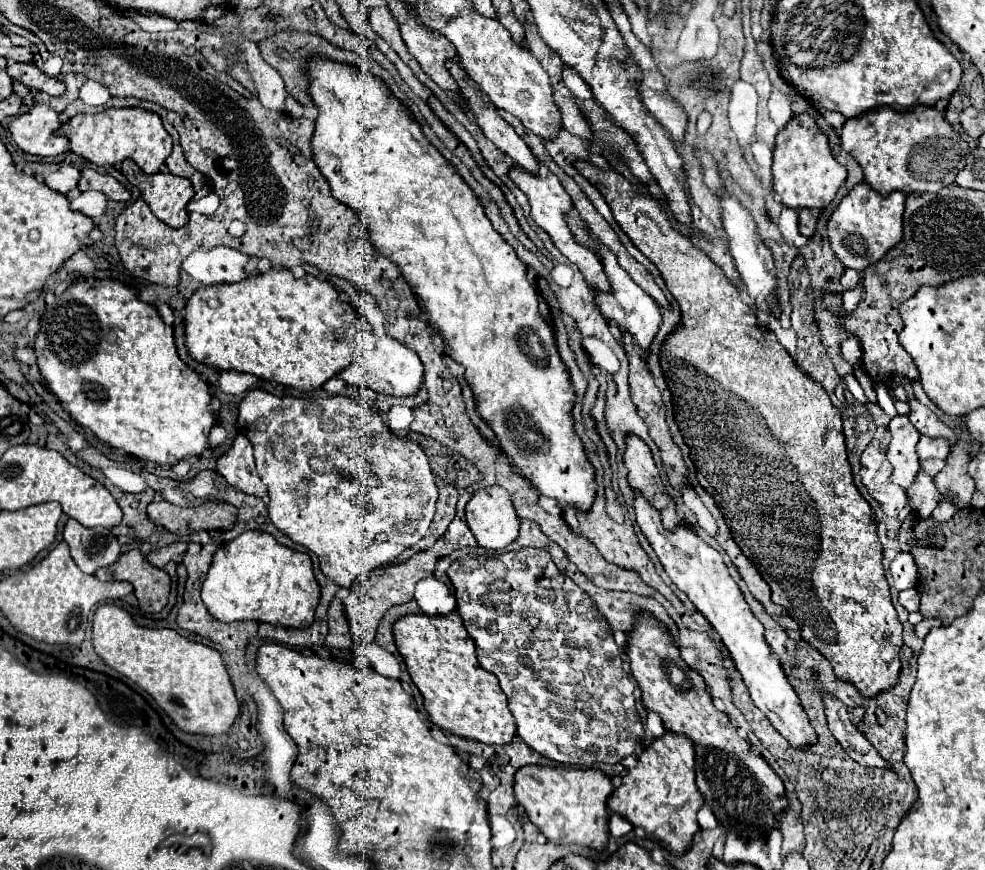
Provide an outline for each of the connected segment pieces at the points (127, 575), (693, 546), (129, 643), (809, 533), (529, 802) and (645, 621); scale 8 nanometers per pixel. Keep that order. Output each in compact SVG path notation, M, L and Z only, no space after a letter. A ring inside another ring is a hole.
M130 550L122 554L112 566L94 572L98 580L126 580L134 586L134 594L140 602L140 610L146 614L160 612L170 594L170 576L152 566L140 550Z
M634 492L634 512L636 522L642 530L642 534L652 544L654 552L658 554L666 574L670 580L692 600L692 604L704 614L704 618L714 626L714 630L720 634L724 646L728 648L738 672L742 674L744 684L750 690L750 696L754 704L766 714L766 718L772 722L772 726L796 748L804 748L808 744L816 742L816 732L808 722L808 716L794 692L794 688L788 684L786 674L780 666L780 662L770 654L770 646L764 640L764 628L750 612L750 606L744 600L744 594L740 592L738 584L732 580L724 558L718 550L708 546L692 526L684 524L680 530L668 530L660 524L660 514L640 498L640 494Z
M116 604L98 606L92 624L96 654L146 690L182 732L204 736L228 732L240 706L224 662L214 648L192 642L170 628L142 628Z
M580 162L576 170L604 194L614 220L632 244L656 264L666 288L680 306L680 326L662 344L662 370L654 370L652 376L662 392L670 430L680 430L676 432L676 442L682 454L688 454L700 486L714 498L724 516L728 526L728 534L724 536L732 538L732 546L756 564L772 588L772 602L790 614L800 626L802 638L826 656L830 664L834 660L832 668L840 680L852 682L864 696L876 696L894 686L902 668L898 658L902 624L892 606L890 586L884 576L882 544L876 532L878 522L872 506L854 486L842 416L832 406L828 394L824 394L824 386L812 382L800 370L772 330L760 328L756 312L742 302L738 288L704 250L672 226L662 202L650 194L646 184L634 184L618 168L604 170Z
M524 766L516 772L516 802L526 810L528 818L540 832L556 844L582 844L594 850L606 848L608 842L608 796L614 786L598 768L556 768L556 766Z
M640 614L640 618L636 618L636 630L628 634L626 654L630 672L642 690L644 706L662 718L666 730L684 734L696 744L696 786L712 806L716 820L742 838L768 836L770 828L776 824L774 816L788 804L784 784L762 756L750 754L750 744L730 724L728 716L714 708L704 678L692 672L680 658L672 634L668 634L660 622L652 622L648 614ZM670 664L684 672L684 678L678 684L672 684L666 670Z

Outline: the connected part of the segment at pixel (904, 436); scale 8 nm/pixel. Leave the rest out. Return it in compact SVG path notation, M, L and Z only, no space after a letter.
M894 416L888 428L892 432L892 440L888 444L888 460L894 468L892 482L908 490L920 468L920 460L916 454L916 442L920 438L920 432L908 420L908 416Z

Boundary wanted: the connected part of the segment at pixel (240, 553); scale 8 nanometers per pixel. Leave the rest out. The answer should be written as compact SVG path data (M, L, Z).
M248 530L222 544L202 584L202 602L222 622L258 620L276 626L308 628L320 600L310 556L282 546L268 532Z

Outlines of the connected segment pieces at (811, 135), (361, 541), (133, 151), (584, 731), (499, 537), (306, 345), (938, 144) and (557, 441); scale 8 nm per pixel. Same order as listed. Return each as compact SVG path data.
M808 114L794 116L788 126L776 136L774 148L774 192L788 208L826 208L834 200L838 188L846 180L846 168L838 164L830 152L828 138Z
M254 388L244 396L244 400L238 406L238 430L254 446L256 472L258 472L260 480L268 486L268 516L270 516L272 524L276 528L280 528L286 536L290 536L294 542L298 542L298 544L306 546L308 550L312 550L314 554L318 554L322 572L330 580L334 580L338 586L350 588L360 576L372 572L378 566L394 562L404 550L408 550L412 544L422 540L424 534L428 532L432 518L434 518L438 488L436 488L436 480L434 480L434 474L430 470L424 450L416 442L412 442L408 438L400 438L394 432L390 432L390 428L382 422L378 412L358 404L354 398L348 398L348 396L328 396L318 399L293 396L278 397L270 392L264 392L260 388Z
M106 108L96 114L76 114L60 126L58 134L68 136L70 150L92 164L106 166L132 158L146 174L158 172L172 152L172 138L164 130L160 116L144 108Z
M524 548L518 552L506 552L494 558L488 556L476 556L476 558L466 558L466 560L456 560L452 562L452 566L448 568L448 576L450 582L454 586L454 594L456 594L456 610L464 620L464 626L468 630L468 634L472 636L474 644L476 644L476 654L478 654L478 662L484 670L496 674L496 678L500 680L500 688L508 698L508 708L516 720L518 726L518 736L538 754L556 760L556 762L564 762L564 764L578 764L578 766L596 766L600 762L606 764L616 764L626 756L632 756L636 752L636 744L644 738L644 728L642 728L642 720L636 712L634 706L634 680L628 678L628 672L624 670L624 660L622 660L622 650L620 646L614 642L610 624L606 622L606 618L598 612L596 604L592 602L592 598L588 594L584 594L584 590L580 590L570 578L566 578L556 564L552 562L550 554L546 550L540 548Z
M502 486L478 488L466 504L466 520L482 548L502 550L518 538L518 516Z
M268 270L258 276L248 276L244 282L220 284L216 290L214 286L196 290L186 302L184 328L186 346L194 360L216 370L238 370L276 380L302 392L320 388L326 380L346 368L354 352L354 334L358 330L372 330L354 304L348 308L348 304L338 300L338 292L330 282L320 282L310 274L296 280L290 270Z
M884 106L870 110L862 116L850 118L844 122L844 130L840 134L840 146L858 160L858 164L864 170L864 180L882 196L888 196L892 190L900 190L904 194L938 192L954 182L956 174L964 168L968 156L968 142L954 132L952 124L934 106L916 106L910 112L896 112L890 106Z
M312 58L312 66L308 66L308 82L310 82L308 94L312 94L312 102L318 108L318 118L314 122L316 128L314 128L314 136L312 136L312 158L318 166L318 170L322 172L322 176L328 180L328 184L332 188L332 196L336 200L340 200L342 204L350 206L352 210L356 210L356 214L368 226L370 238L372 238L372 244L376 246L376 250L400 266L400 270L402 270L404 278L408 280L408 284L412 286L414 294L418 294L422 298L426 314L428 314L428 324L442 336L444 346L446 346L446 356L450 356L452 360L456 360L458 364L462 364L466 368L464 378L474 392L476 410L490 424L490 428L496 432L500 448L512 458L512 464L516 466L516 470L522 476L526 476L538 488L540 494L556 498L560 502L560 508L572 504L578 510L588 510L594 502L594 496L596 496L596 482L594 482L594 468L584 454L582 442L580 442L578 434L574 432L572 418L570 418L570 410L574 406L574 388L570 384L568 370L566 370L564 362L560 360L560 354L558 354L558 348L554 342L554 330L538 312L538 292L528 282L526 266L518 260L516 252L504 242L504 238L500 238L500 234L494 230L494 226L486 218L484 208L480 206L480 200L476 198L472 188L460 178L456 168L438 152L438 148L434 148L426 140L420 124L414 122L408 108L392 94L392 90L380 78L364 74L356 66L348 66L342 62L328 62L328 58Z

